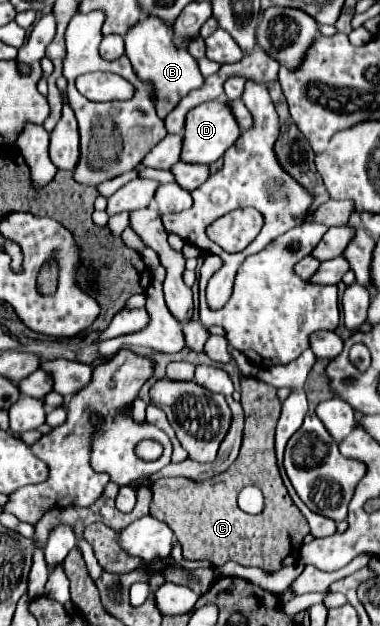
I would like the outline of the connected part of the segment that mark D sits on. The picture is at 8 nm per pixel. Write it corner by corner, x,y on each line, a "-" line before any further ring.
207,101
197,107
193,107
187,113
185,119
185,135
183,135
183,149
181,149
181,161
185,163
199,163
199,165
211,165
223,153
229,149
231,141
239,137
239,127
235,117
231,115
229,107
223,101

